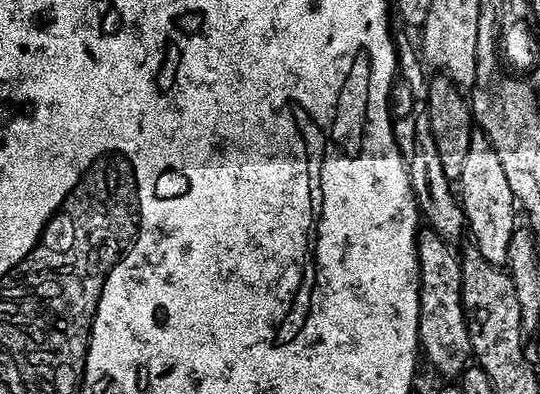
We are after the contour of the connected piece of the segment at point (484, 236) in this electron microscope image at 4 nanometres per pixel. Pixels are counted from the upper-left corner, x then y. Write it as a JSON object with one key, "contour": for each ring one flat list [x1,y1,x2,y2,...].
{"contour":[[480,131,471,135,471,151,467,151,459,182,459,200,461,210,465,212,471,244,483,255,483,259,487,259,487,263,504,266,509,259,511,239,519,225,519,209,513,199,511,183,507,183,507,175,503,172,503,163,499,163,499,155,495,155,491,139]]}

